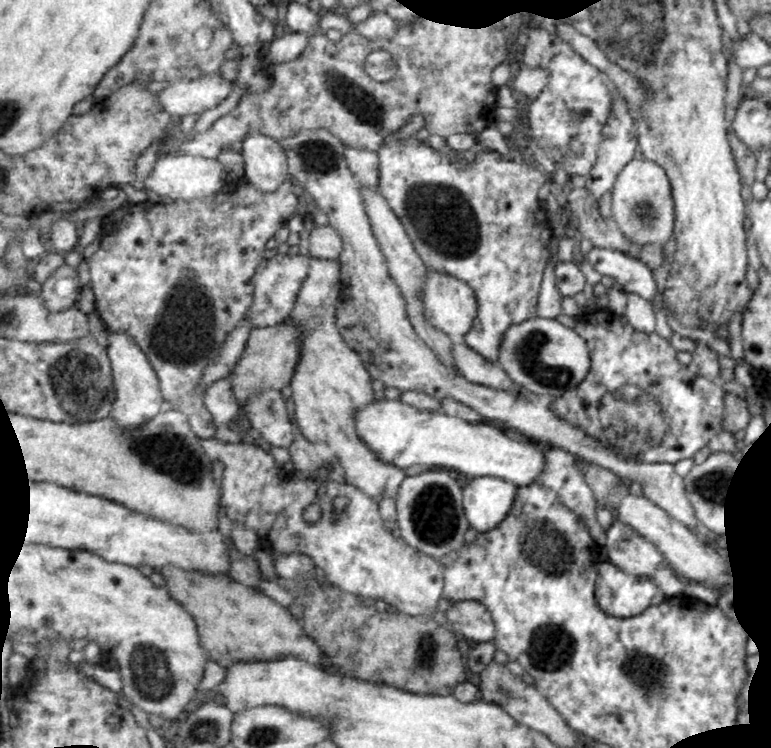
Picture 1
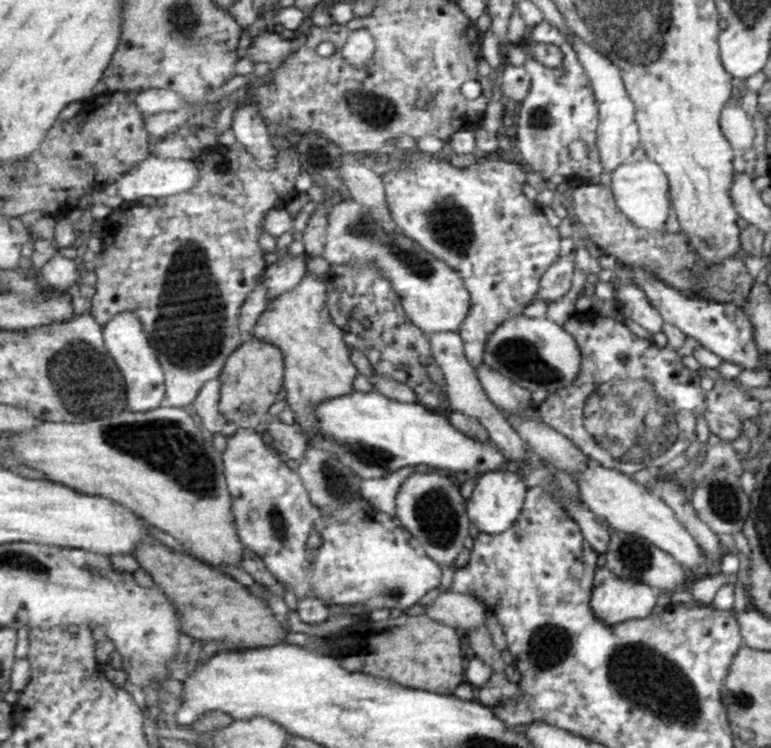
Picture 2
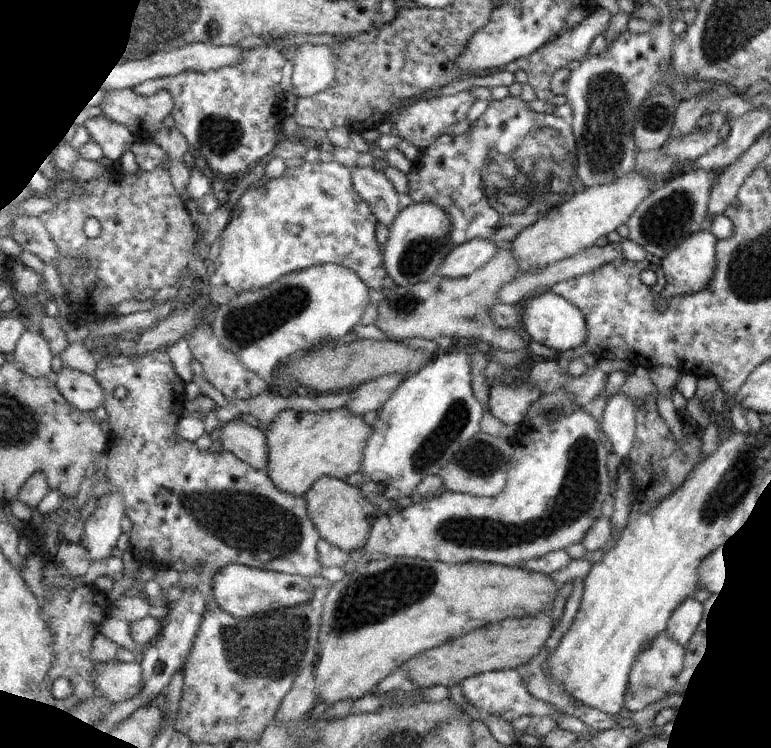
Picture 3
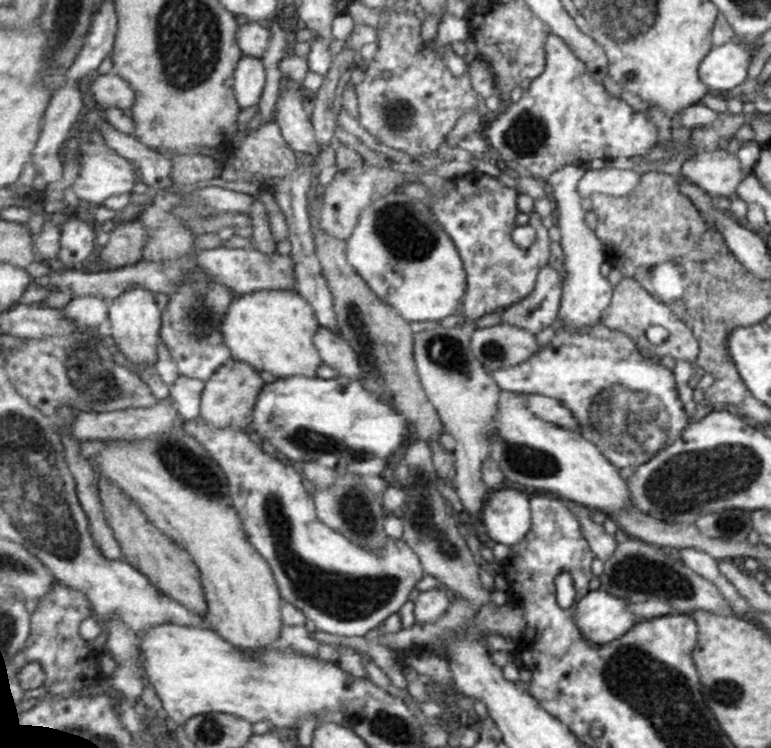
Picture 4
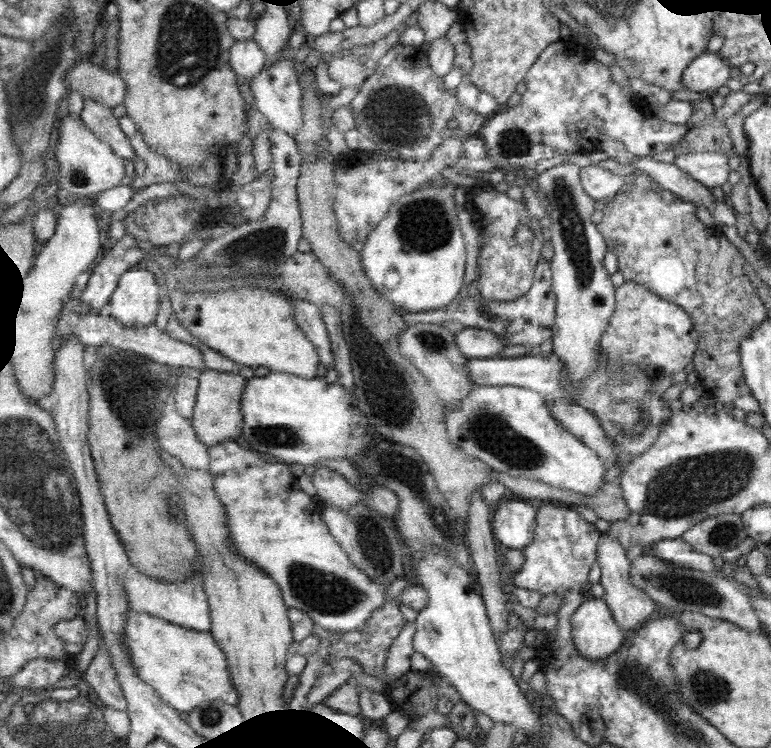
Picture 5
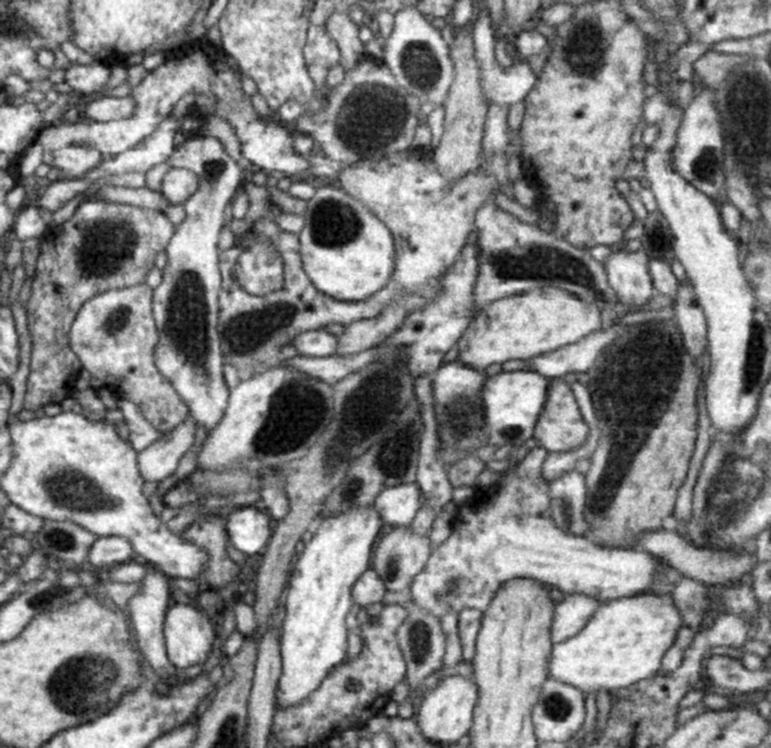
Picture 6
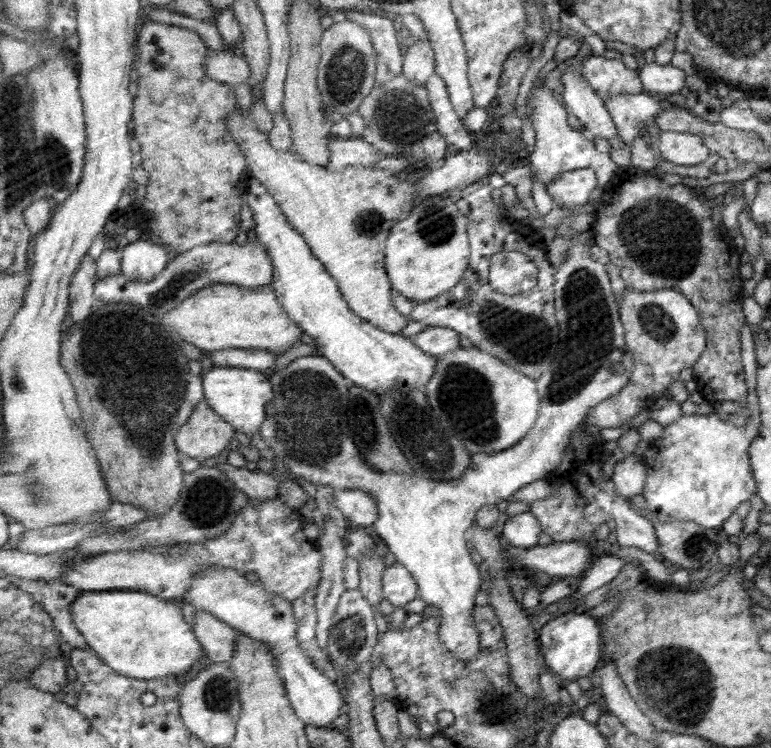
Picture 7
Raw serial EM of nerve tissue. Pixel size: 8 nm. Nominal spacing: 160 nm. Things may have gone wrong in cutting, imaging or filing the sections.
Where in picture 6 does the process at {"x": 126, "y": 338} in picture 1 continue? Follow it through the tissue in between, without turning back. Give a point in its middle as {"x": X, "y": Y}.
{"x": 625, "y": 272}

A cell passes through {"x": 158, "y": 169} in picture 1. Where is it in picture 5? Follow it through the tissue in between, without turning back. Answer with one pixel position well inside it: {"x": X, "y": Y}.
{"x": 87, "y": 166}

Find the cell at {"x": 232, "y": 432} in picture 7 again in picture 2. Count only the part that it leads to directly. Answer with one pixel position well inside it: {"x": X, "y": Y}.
{"x": 252, "y": 378}

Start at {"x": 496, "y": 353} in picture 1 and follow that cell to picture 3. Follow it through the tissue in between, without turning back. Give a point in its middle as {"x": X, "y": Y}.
{"x": 313, "y": 214}

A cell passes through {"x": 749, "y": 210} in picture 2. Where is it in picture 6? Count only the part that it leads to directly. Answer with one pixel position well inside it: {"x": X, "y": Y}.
{"x": 74, "y": 162}

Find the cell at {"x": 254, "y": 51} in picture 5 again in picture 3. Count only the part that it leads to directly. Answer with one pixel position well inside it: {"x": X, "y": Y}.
{"x": 83, "y": 389}

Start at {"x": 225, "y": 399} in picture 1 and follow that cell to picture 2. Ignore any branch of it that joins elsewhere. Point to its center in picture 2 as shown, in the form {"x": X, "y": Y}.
{"x": 207, "y": 406}

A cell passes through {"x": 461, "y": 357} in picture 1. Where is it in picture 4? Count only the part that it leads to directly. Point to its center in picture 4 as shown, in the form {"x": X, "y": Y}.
{"x": 556, "y": 411}

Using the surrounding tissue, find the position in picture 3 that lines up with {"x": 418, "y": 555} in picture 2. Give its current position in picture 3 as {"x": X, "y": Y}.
{"x": 564, "y": 418}

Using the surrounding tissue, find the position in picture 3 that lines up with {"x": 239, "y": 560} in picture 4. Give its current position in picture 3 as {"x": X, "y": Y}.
{"x": 496, "y": 584}

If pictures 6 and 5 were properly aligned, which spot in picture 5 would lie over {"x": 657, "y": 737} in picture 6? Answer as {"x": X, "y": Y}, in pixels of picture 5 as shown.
{"x": 113, "y": 737}

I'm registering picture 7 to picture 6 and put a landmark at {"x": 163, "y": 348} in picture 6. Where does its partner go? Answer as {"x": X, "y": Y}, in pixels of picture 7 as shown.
{"x": 607, "y": 348}

